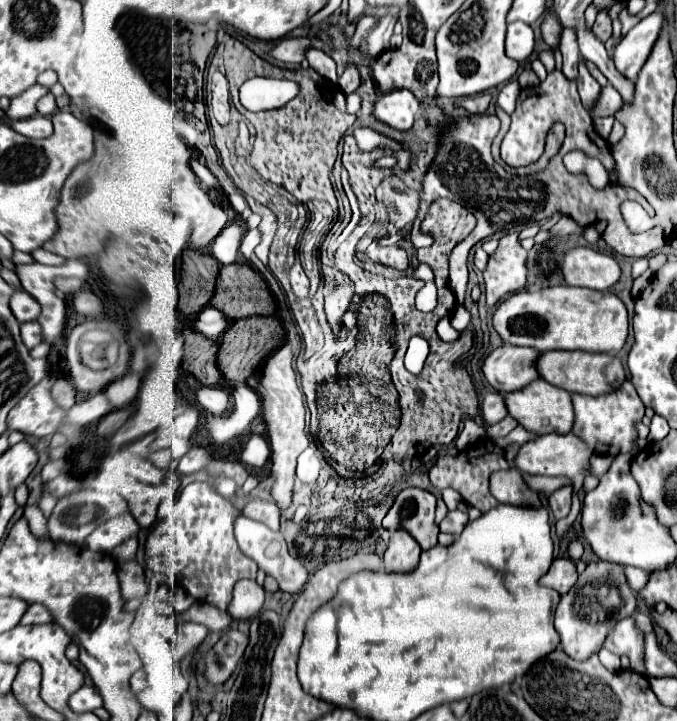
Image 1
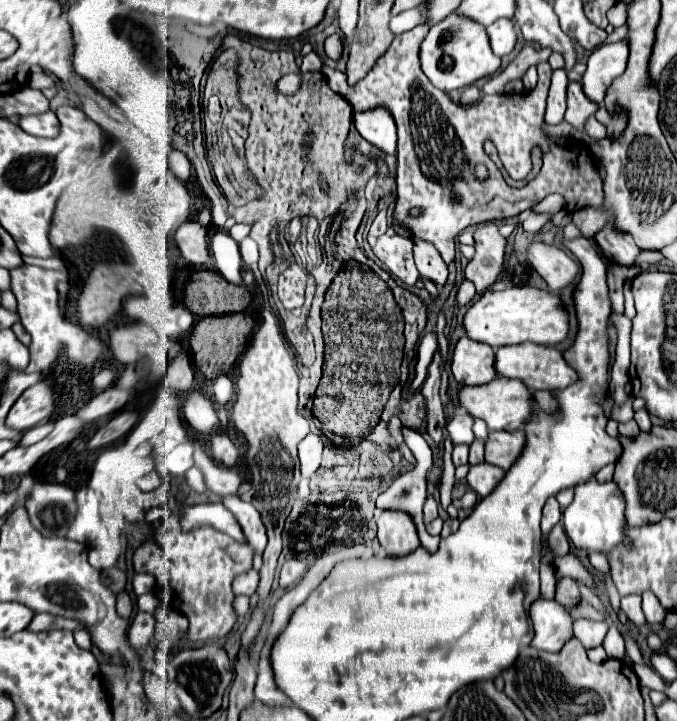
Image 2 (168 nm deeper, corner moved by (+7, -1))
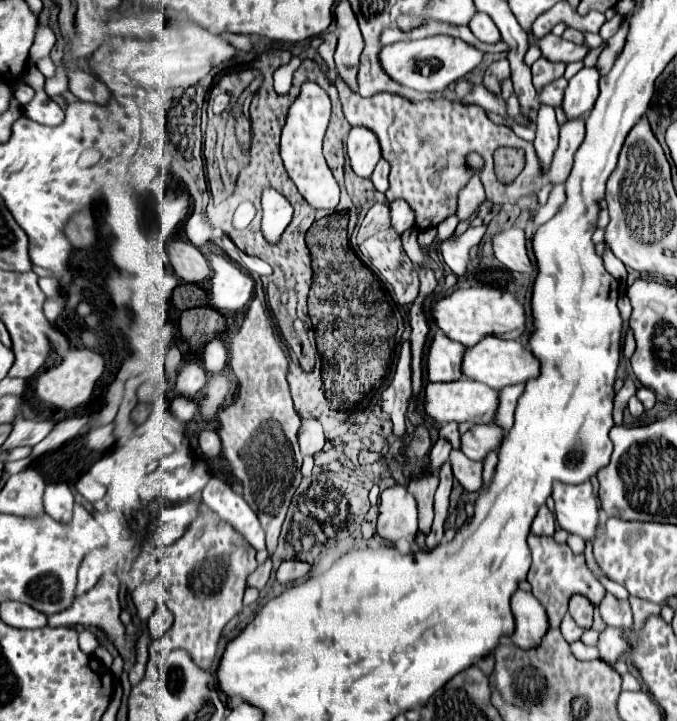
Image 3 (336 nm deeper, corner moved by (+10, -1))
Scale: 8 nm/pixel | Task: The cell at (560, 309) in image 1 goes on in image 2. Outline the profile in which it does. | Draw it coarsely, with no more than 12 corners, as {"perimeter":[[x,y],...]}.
{"perimeter":[[487,290],[465,330],[491,348],[557,346],[569,314],[557,294]]}

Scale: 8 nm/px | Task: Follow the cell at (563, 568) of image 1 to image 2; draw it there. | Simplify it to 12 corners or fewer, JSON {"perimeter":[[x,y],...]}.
{"perimeter":[[573,578],[557,580],[555,602],[571,608],[581,600]]}

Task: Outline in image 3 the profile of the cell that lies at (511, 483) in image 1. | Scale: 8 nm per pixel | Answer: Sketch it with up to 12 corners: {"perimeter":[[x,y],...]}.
{"perimeter":[[450,450],[454,478],[464,490],[482,488],[482,464]]}

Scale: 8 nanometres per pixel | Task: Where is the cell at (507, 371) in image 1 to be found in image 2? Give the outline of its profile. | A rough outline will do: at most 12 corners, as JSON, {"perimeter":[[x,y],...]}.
{"perimeter":[[463,336],[451,372],[465,386],[499,378],[495,352]]}

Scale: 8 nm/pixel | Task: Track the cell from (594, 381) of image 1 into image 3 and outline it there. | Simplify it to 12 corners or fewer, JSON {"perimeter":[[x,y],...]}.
{"perimeter":[[516,340],[466,348],[462,376],[494,390],[524,384],[540,362]]}

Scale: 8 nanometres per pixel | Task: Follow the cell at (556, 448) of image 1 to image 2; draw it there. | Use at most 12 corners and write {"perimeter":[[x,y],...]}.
{"perimeter":[[491,432],[485,462],[509,470],[525,448],[525,432]]}

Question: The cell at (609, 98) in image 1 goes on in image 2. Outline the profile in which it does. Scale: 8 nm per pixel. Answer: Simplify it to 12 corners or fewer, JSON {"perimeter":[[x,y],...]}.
{"perimeter":[[569,82],[567,112],[577,132],[585,134],[585,122],[595,114],[593,104],[581,90],[581,82]]}

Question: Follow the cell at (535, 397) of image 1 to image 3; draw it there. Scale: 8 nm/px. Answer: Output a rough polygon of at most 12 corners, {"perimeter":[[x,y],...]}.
{"perimeter":[[472,380],[428,382],[424,412],[436,424],[490,424],[498,392]]}

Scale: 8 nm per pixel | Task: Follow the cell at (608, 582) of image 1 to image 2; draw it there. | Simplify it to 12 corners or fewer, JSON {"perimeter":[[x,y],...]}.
{"perimeter":[[539,598],[529,610],[533,648],[559,652],[573,638],[573,614]]}

